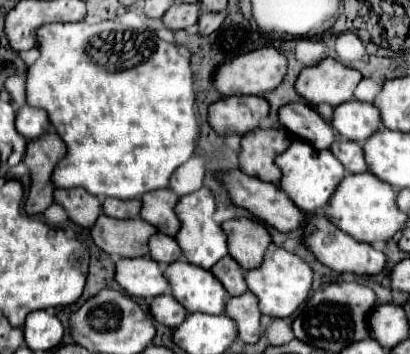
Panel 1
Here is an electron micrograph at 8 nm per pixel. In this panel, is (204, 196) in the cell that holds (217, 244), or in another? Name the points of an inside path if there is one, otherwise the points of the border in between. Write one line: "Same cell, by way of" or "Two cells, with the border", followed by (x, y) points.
Same cell, by way of (216, 244)

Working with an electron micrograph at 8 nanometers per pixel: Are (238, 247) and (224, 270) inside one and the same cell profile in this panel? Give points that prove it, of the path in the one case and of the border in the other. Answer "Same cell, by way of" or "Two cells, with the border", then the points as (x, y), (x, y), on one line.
Two cells, with the border (228, 254), (233, 259), (235, 259), (237, 263), (240, 263), (241, 267), (244, 268), (246, 272)

